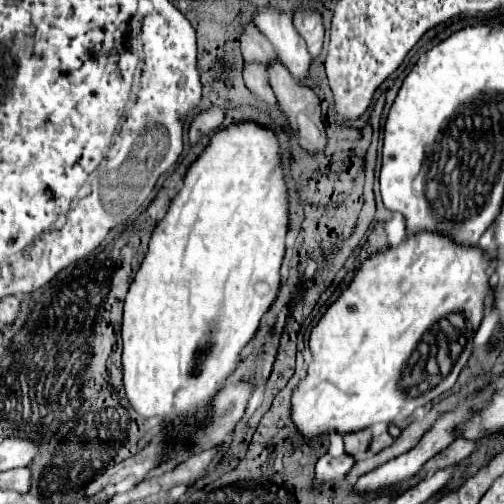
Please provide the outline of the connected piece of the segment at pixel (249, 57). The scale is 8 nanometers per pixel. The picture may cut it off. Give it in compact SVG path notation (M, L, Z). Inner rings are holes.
M248 26L248 30L244 30L240 38L240 46L242 46L244 62L256 62L268 68L276 60L276 52L272 50L272 44L260 34L256 26Z

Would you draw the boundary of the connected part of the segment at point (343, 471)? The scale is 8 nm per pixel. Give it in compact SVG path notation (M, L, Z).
M324 454L318 462L316 462L316 480L320 484L324 482L340 482L346 478L348 470L352 470L354 466L354 458L348 454L342 454L338 458L332 458L330 454Z

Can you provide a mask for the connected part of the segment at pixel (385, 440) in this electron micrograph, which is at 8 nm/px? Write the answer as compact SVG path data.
M384 432L384 434L380 434L380 436L376 436L376 438L372 440L372 444L370 444L370 452L376 454L376 452L380 452L380 450L392 446L392 442L394 442L394 438L392 438L388 432Z

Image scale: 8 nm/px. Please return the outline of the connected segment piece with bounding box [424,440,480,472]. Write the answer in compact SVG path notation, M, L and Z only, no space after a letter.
M452 442L448 448L444 448L440 454L436 454L436 458L430 458L424 464L426 472L436 472L440 468L448 468L454 466L458 462L462 462L464 458L468 458L472 454L472 450L478 446L480 442Z

